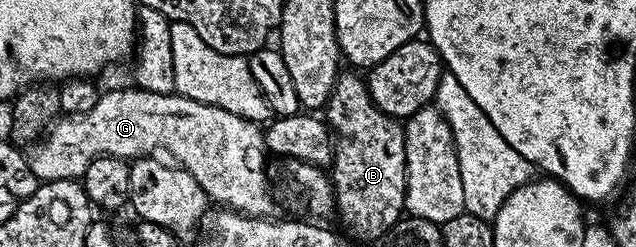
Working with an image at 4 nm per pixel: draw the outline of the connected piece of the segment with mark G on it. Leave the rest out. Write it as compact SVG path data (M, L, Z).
M140 89L133 91L109 91L98 94L95 105L82 115L61 117L44 132L42 143L34 142L28 148L27 158L31 165L31 173L35 173L38 181L50 179L80 180L85 174L87 165L95 161L99 155L119 157L126 161L136 161L142 157L152 156L162 147L168 158L176 166L182 167L205 190L206 196L213 199L222 208L237 211L241 215L269 217L274 214L273 195L269 192L269 179L265 176L265 155L267 146L262 128L249 122L235 113L190 97L179 94L151 93Z

